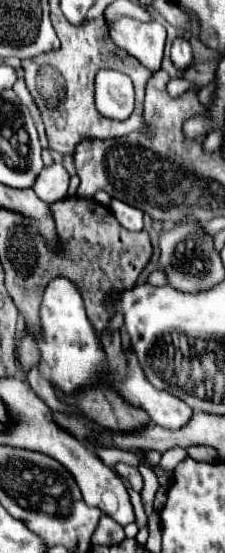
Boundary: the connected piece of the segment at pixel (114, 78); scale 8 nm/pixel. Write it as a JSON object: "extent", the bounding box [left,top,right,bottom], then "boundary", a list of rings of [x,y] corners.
{"extent":[94,69,134,119],"boundary":[[[100,69],[96,73],[96,85],[94,85],[94,99],[96,107],[104,117],[112,119],[126,119],[134,109],[134,87],[130,83],[130,77],[118,71]]]}

